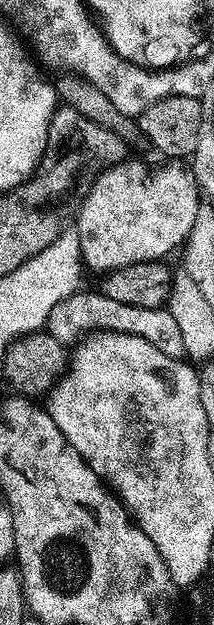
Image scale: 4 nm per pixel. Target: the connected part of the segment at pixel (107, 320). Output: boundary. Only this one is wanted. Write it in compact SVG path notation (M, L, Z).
M82 288L56 304L48 318L46 330L67 348L77 345L92 333L114 332L144 338L146 342L152 343L156 350L163 351L168 357L181 359L184 354L180 326L177 325L176 318L172 317L168 308L149 310L131 306L128 303L113 301L102 290L92 292Z

